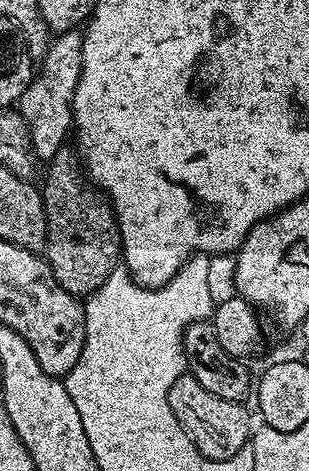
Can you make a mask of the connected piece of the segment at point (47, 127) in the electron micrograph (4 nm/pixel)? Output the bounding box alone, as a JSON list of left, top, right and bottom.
[17,29,83,160]

